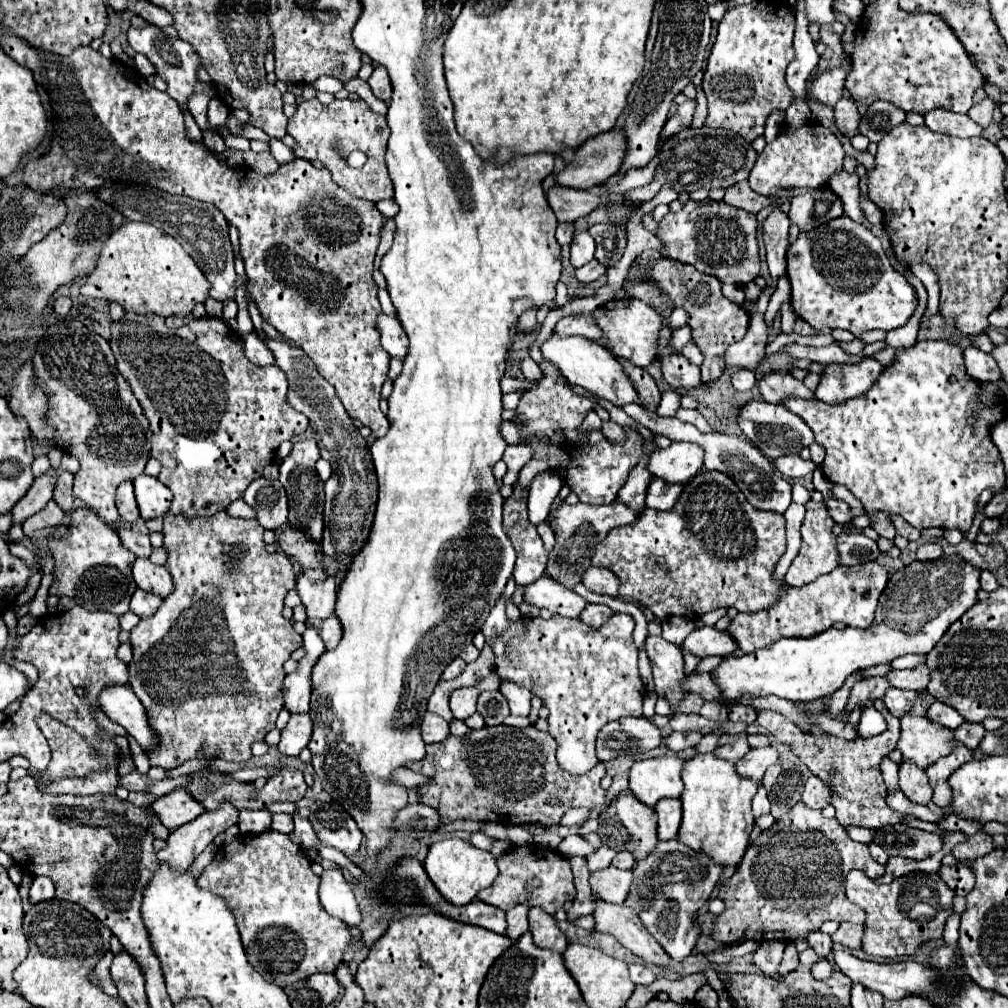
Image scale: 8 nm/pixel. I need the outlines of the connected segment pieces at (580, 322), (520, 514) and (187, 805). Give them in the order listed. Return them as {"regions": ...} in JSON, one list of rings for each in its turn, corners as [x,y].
{"regions":[[[[580,313],[580,315],[572,315],[572,317],[560,319],[556,323],[556,327],[554,327],[554,333],[556,335],[564,335],[564,337],[582,335],[582,337],[588,337],[592,341],[598,341],[598,343],[606,345],[606,337],[598,329],[598,325],[594,323],[594,319],[592,319],[590,313]]],[[[514,485],[514,493],[504,503],[504,531],[512,539],[512,545],[518,553],[512,579],[516,585],[530,585],[544,575],[548,551],[538,534],[536,526],[531,524],[526,515],[528,489]]],[[[174,789],[172,793],[156,799],[152,803],[154,813],[158,815],[158,819],[172,831],[178,829],[180,825],[186,825],[188,821],[196,819],[200,813],[204,813],[204,807],[200,803],[196,803],[186,791],[182,789]]]]}

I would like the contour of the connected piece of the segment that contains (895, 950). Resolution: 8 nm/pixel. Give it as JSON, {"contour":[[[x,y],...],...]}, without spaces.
{"contour":[[[850,871],[846,879],[846,895],[866,911],[862,951],[890,959],[914,955],[922,943],[940,939],[946,919],[954,913],[954,893],[938,873],[908,873],[894,879],[890,885],[878,885],[862,871]]]}

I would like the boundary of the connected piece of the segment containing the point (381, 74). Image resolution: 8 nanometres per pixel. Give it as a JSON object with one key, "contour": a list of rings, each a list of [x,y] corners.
{"contour":[[[380,65],[374,67],[374,73],[372,73],[372,77],[368,79],[368,85],[372,87],[372,91],[374,91],[374,95],[376,95],[378,99],[382,99],[382,101],[386,101],[386,103],[390,101],[392,85],[390,85],[388,71],[386,71],[384,67],[380,67]]]}

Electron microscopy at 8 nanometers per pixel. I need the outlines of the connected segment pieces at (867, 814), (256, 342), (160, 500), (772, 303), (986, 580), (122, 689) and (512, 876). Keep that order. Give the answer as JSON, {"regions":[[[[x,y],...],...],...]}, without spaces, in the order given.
{"regions":[[[[760,709],[756,723],[764,727],[770,735],[774,735],[778,743],[790,747],[792,753],[800,757],[802,763],[832,789],[830,803],[836,809],[836,819],[840,821],[840,825],[880,829],[884,825],[904,823],[904,815],[886,805],[886,785],[880,773],[882,757],[896,749],[896,741],[900,737],[900,719],[896,719],[888,711],[884,717],[888,723],[884,733],[876,737],[858,737],[854,741],[844,741],[840,737],[814,737],[800,731],[784,715],[770,709]]],[[[256,333],[244,335],[244,351],[246,351],[246,357],[260,367],[268,367],[274,363],[272,351],[268,351],[268,347],[258,339]]],[[[148,475],[136,477],[134,489],[136,489],[138,507],[140,507],[140,517],[144,521],[162,517],[170,509],[172,491],[164,483],[160,483],[156,477],[148,477]]],[[[786,275],[779,278],[777,287],[774,293],[771,295],[767,310],[765,312],[765,321],[768,323],[768,327],[773,329],[773,319],[780,309],[780,305],[790,298],[791,288],[790,282]]],[[[988,569],[982,571],[982,575],[980,575],[980,583],[982,583],[982,589],[984,589],[984,591],[996,591],[996,589],[1000,587],[998,581],[996,581],[996,577],[994,577],[994,573],[990,573]]],[[[110,685],[104,689],[104,693],[100,693],[100,709],[114,723],[122,725],[128,735],[140,743],[140,747],[150,749],[156,745],[156,735],[148,725],[146,711],[128,685]]],[[[512,847],[506,851],[498,861],[498,877],[492,887],[478,893],[478,899],[494,905],[502,911],[508,911],[512,905],[528,905],[528,907],[542,907],[548,915],[554,915],[566,901],[576,897],[576,889],[572,883],[572,869],[566,857],[558,851],[540,849],[540,847]]]]}

